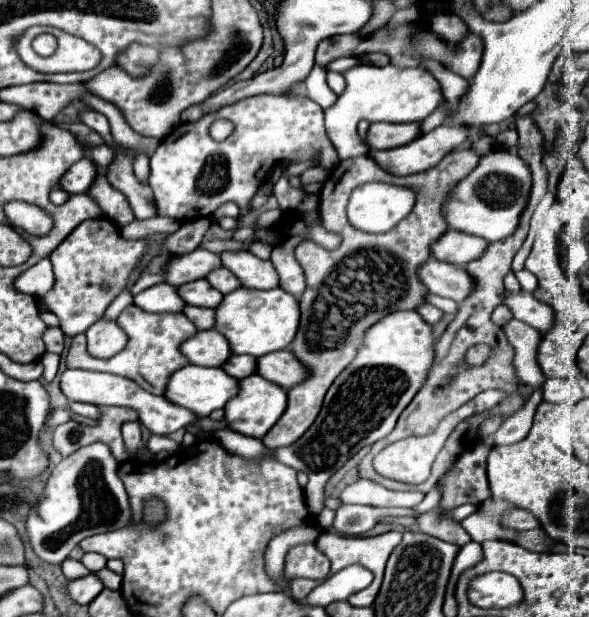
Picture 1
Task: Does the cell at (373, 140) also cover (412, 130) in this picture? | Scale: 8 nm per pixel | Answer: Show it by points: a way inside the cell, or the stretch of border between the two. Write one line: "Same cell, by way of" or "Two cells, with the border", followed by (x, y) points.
Same cell, by way of (384, 142)

